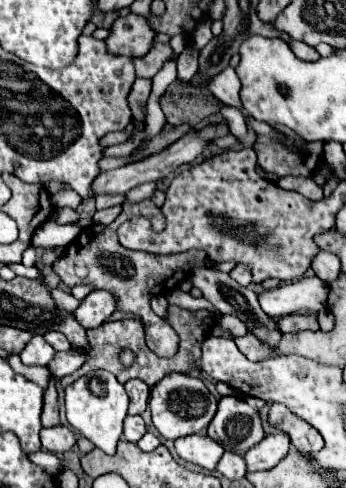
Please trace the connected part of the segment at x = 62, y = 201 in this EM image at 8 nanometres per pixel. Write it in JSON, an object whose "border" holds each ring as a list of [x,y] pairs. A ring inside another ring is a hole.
{"border":[[[73,189],[61,190],[56,194],[52,194],[52,205],[56,208],[71,207],[76,210],[82,202],[82,198]]]}

